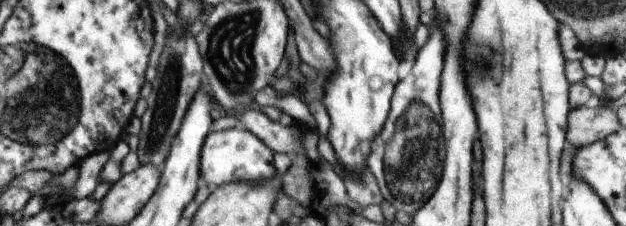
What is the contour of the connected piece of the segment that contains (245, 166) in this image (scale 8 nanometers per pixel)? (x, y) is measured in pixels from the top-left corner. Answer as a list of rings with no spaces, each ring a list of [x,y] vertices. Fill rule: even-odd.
[[[239,126],[210,131],[200,153],[199,173],[210,188],[229,182],[264,182],[278,174],[274,168],[274,152],[252,132]]]

